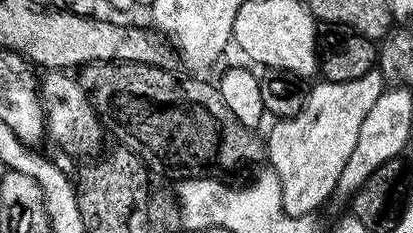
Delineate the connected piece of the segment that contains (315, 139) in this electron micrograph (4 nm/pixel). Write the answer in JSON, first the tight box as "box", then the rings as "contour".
{"box":[267,69,383,217],"contour":[[[374,69],[355,81],[342,83],[326,83],[317,81],[314,87],[308,88],[305,106],[301,112],[289,119],[279,119],[267,136],[267,163],[276,173],[283,189],[283,209],[287,215],[309,217],[314,214],[320,203],[325,203],[337,190],[339,173],[343,173],[343,165],[347,165],[347,157],[355,150],[355,140],[359,137],[359,128],[363,125],[363,117],[371,110],[371,105],[379,101],[383,90],[381,72]]]}

